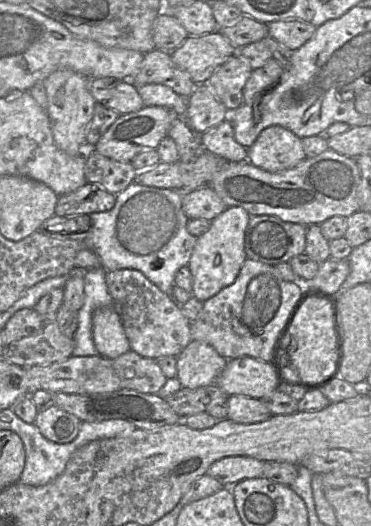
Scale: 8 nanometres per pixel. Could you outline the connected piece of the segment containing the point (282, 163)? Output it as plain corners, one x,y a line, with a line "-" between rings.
281,126
263,130
247,154
248,162
268,172
293,168
305,158
302,139

